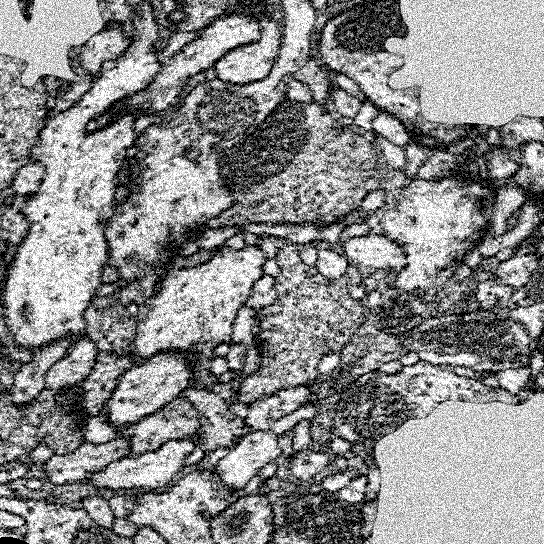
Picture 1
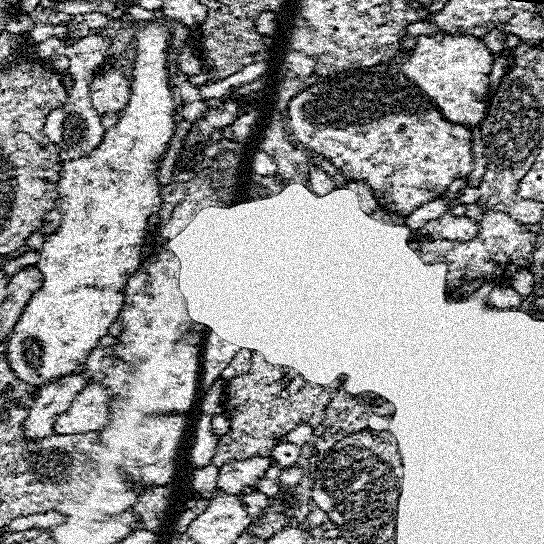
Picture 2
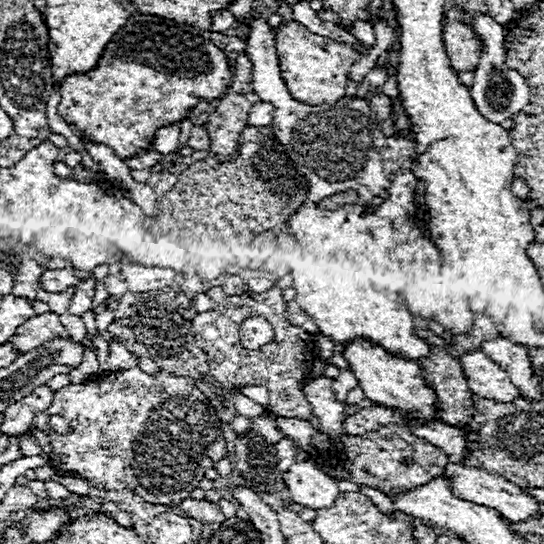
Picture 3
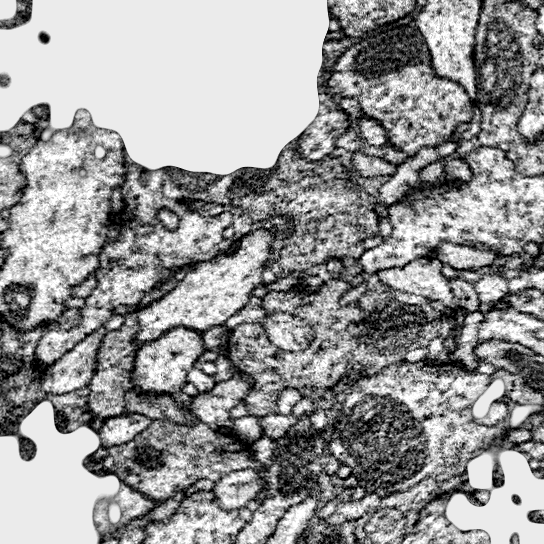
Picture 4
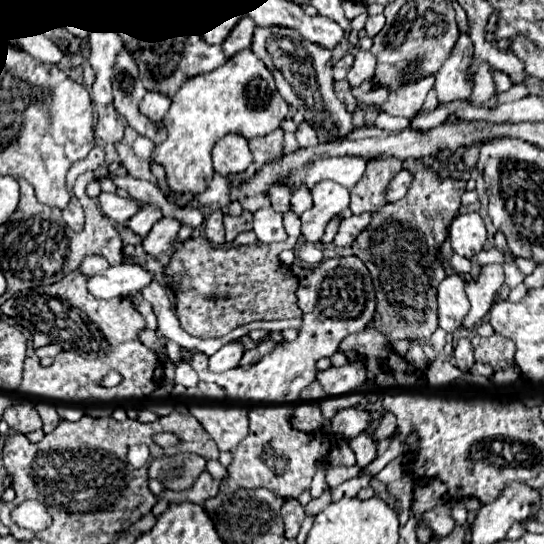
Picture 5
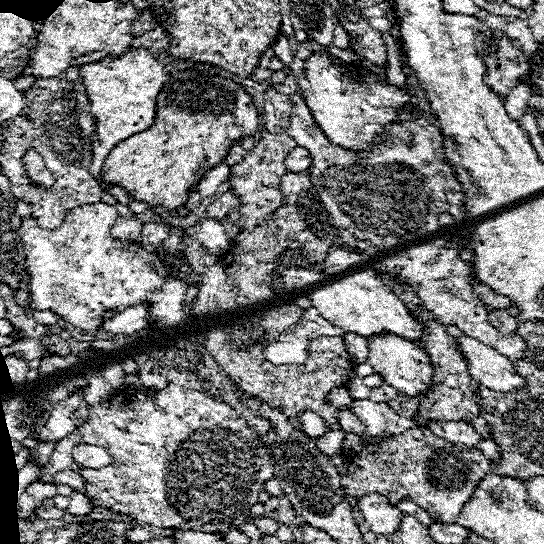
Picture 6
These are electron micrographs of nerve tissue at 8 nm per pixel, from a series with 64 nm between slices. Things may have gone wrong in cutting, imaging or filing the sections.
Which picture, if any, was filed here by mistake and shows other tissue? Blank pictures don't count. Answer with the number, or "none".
5

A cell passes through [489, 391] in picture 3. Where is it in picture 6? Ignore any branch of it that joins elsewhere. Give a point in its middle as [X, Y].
[485, 366]

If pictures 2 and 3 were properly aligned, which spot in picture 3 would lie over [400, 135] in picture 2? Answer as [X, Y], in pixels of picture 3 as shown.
[131, 81]

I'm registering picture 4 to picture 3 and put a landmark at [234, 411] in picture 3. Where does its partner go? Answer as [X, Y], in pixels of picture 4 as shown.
[317, 413]

